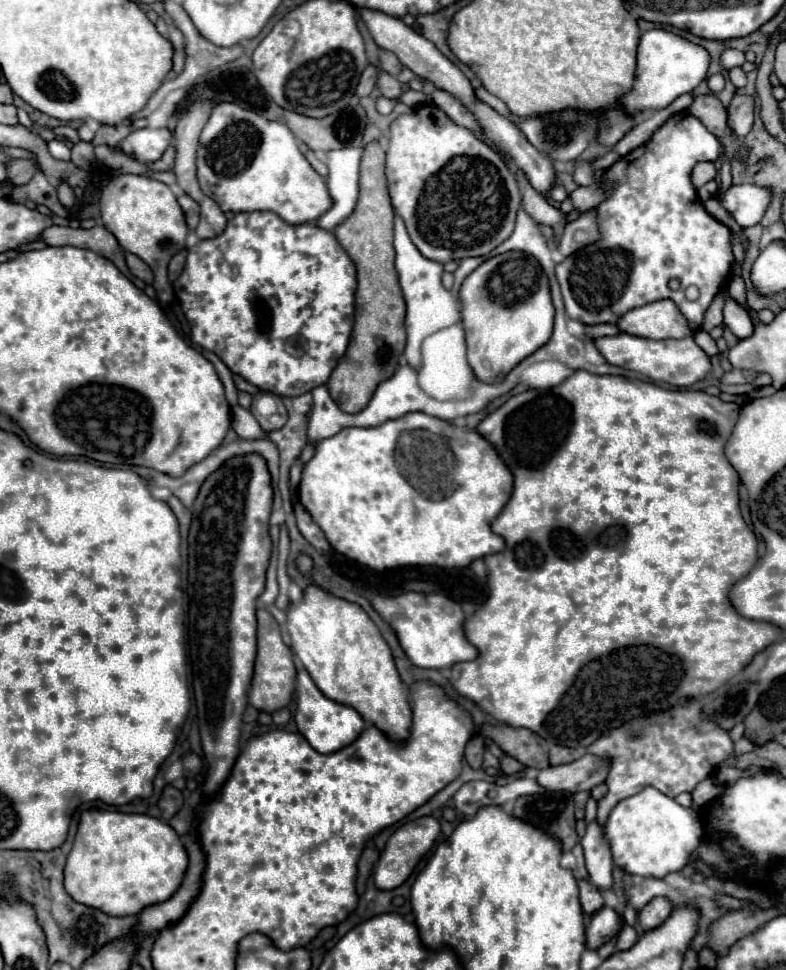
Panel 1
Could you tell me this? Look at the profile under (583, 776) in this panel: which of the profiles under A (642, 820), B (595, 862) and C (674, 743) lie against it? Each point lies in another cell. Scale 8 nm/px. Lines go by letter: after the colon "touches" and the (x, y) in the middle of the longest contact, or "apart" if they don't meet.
A: apart
B: apart
C: touches (601, 758)

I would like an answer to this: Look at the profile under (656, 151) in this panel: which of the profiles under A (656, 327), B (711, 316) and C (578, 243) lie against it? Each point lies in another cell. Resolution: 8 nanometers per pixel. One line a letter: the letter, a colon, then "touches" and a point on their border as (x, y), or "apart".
A: touches (659, 300)
B: touches (706, 310)
C: touches (593, 242)

